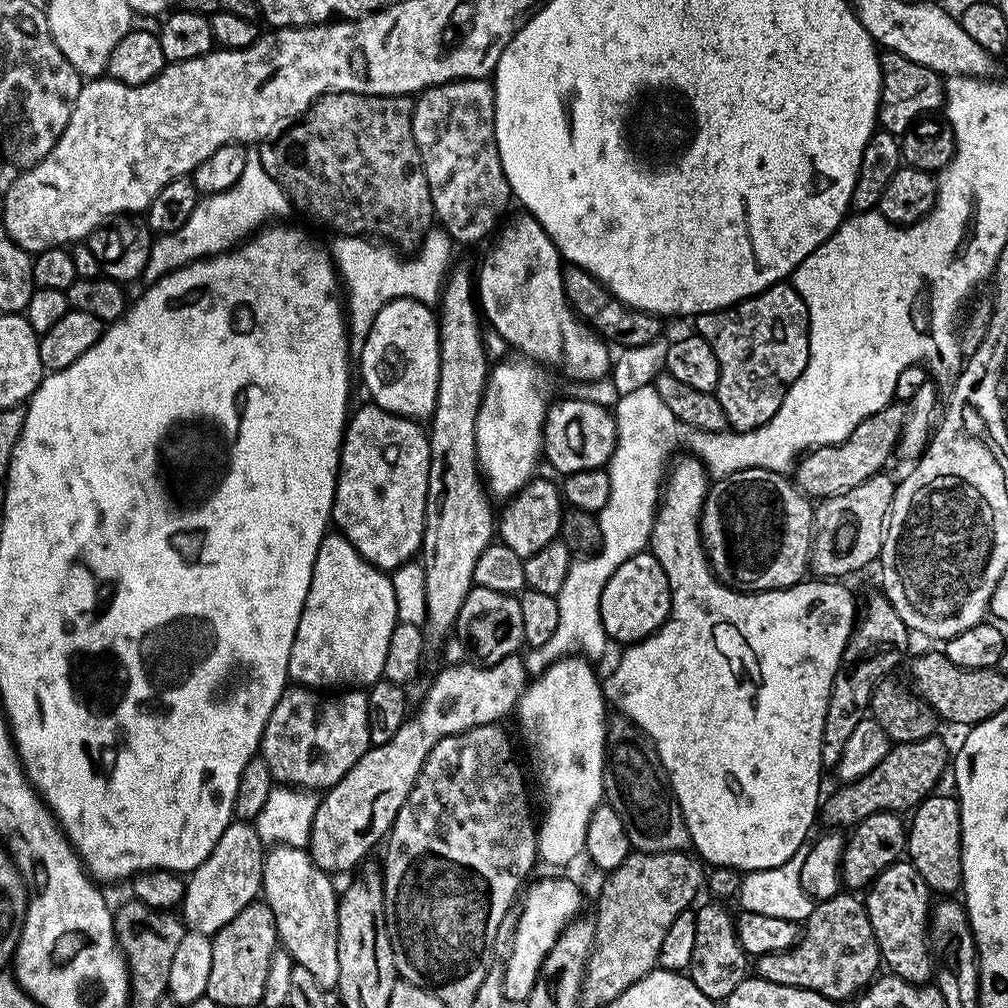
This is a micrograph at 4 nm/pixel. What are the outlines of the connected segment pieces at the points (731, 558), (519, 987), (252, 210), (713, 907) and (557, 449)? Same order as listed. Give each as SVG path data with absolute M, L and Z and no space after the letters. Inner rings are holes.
M740 466L734 474L712 480L700 511L700 537L717 580L746 592L801 583L810 568L813 531L813 501L787 475L765 468Z
M540 880L528 893L526 892L522 896L524 909L519 909L516 918L512 949L504 961L502 990L505 1001L508 1002L523 1002L528 999L530 990L534 990L534 982L538 978L546 954L550 954L554 942L566 925L581 915L580 888L572 880Z
M249 151L246 170L242 170L242 178L238 178L238 182L234 182L230 190L213 196L204 196L194 206L194 214L186 218L182 230L166 232L153 239L150 258L146 262L146 270L142 277L143 283L156 284L166 274L186 264L203 260L205 256L216 256L220 252L236 247L276 218L271 216L289 211L289 208L287 194L278 186L278 182L274 182L274 178L270 178L270 174L266 174L259 151Z
M701 903L695 909L694 958L690 958L690 966L686 972L694 986L698 986L702 994L706 994L706 998L723 1002L730 994L734 994L737 986L749 975L750 958L740 945L733 913L728 913L723 903L711 903Z
M560 400L551 405L544 419L543 459L561 477L578 474L578 470L594 470L607 465L616 445L616 418L592 400Z

